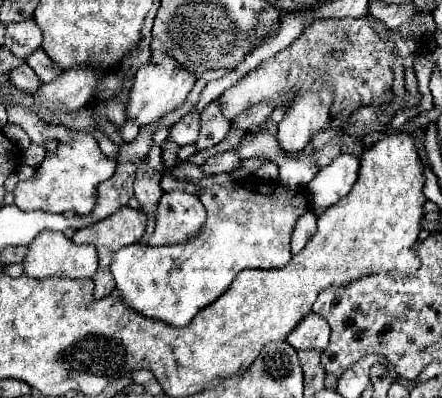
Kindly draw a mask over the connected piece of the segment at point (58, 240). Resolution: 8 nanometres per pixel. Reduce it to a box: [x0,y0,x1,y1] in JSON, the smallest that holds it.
[24,232,98,278]

